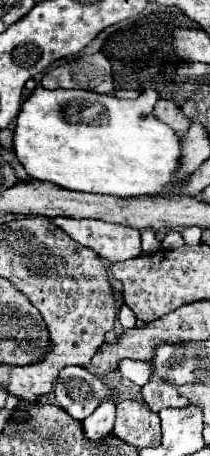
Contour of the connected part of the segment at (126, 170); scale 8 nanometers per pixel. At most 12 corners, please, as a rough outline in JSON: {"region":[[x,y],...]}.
{"region":[[38,85],[16,119],[30,177],[172,195],[182,139],[145,89]]}

